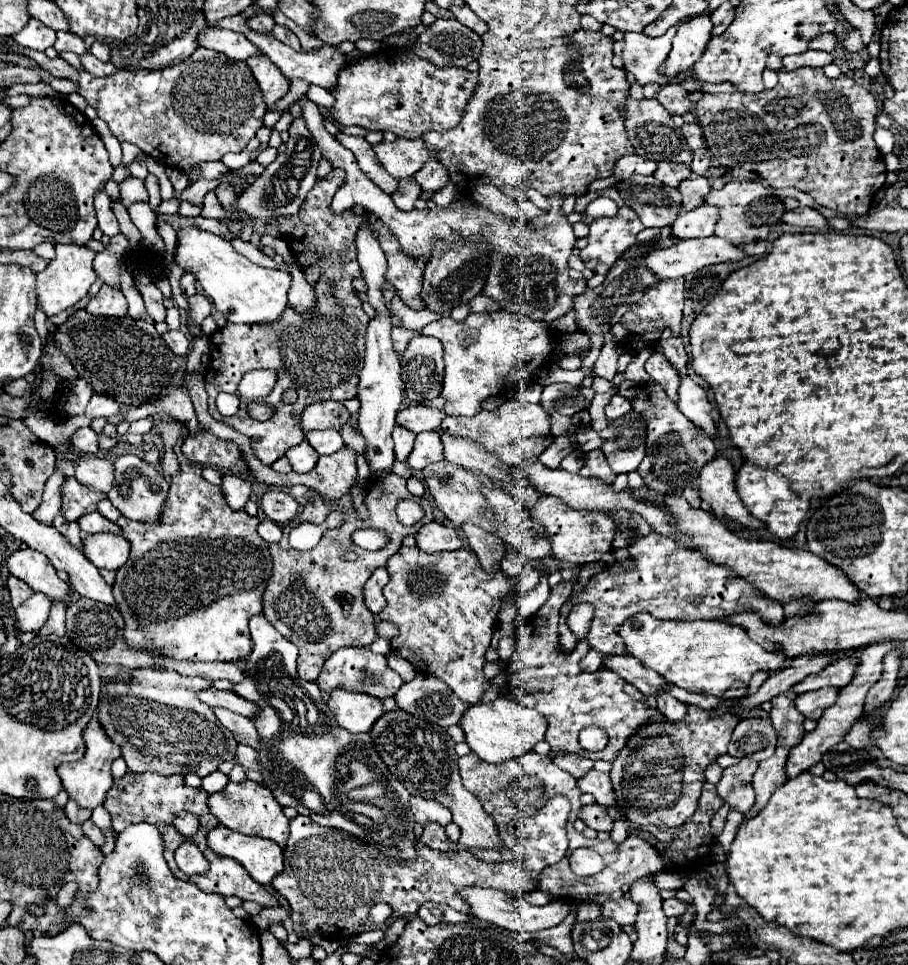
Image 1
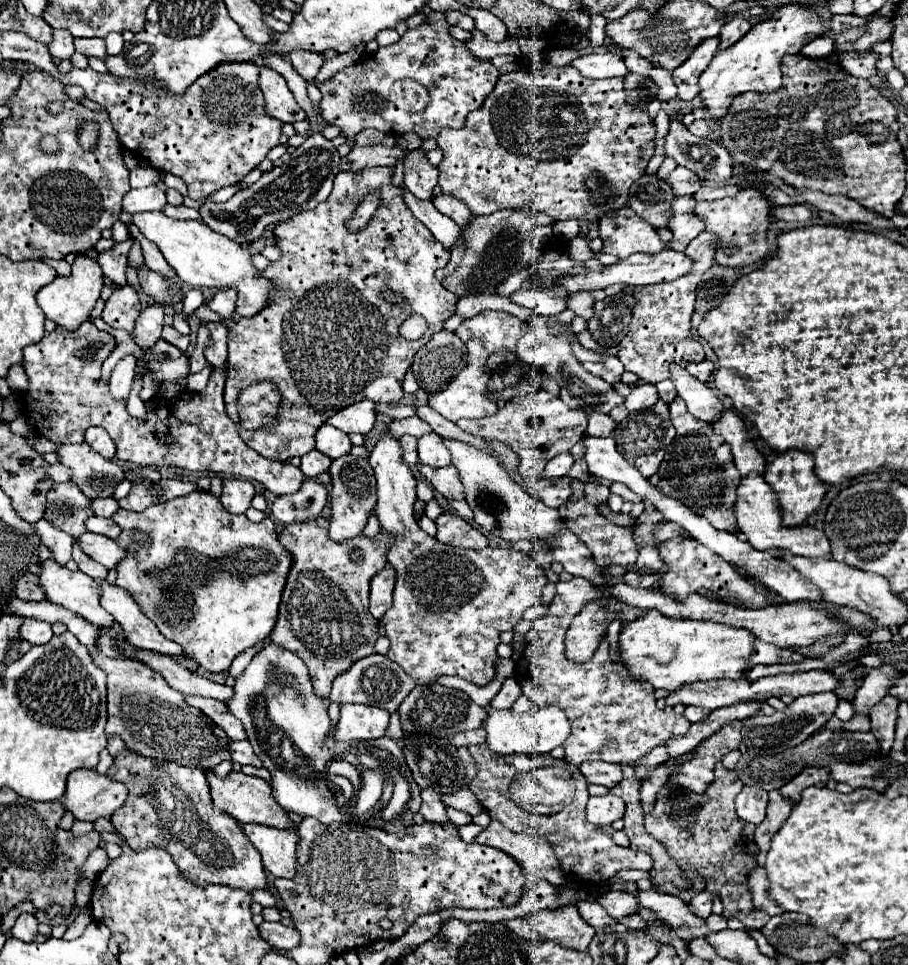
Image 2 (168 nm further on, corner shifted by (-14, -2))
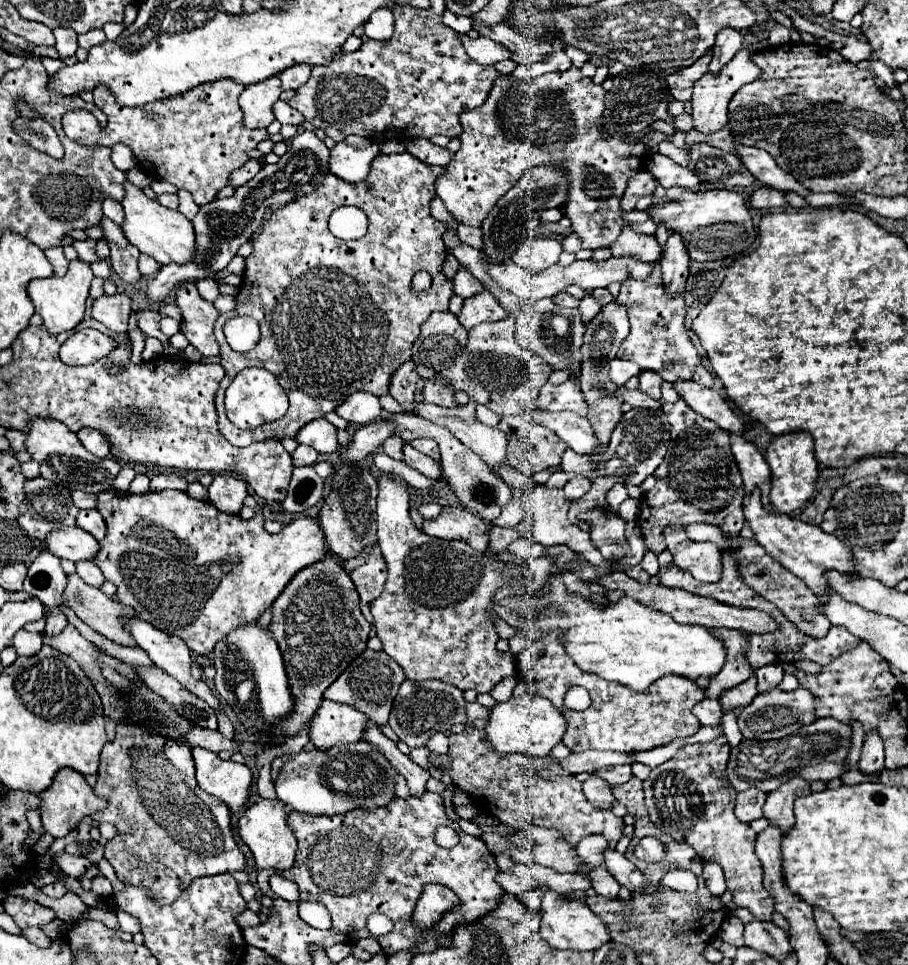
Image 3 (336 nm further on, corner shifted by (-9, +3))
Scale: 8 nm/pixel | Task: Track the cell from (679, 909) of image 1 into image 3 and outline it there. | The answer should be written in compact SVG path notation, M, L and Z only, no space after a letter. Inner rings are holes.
M705 862L703 864L703 878L705 878L705 884L709 888L709 892L713 896L721 896L725 892L725 876L723 876L723 870L721 866L717 866L715 862Z

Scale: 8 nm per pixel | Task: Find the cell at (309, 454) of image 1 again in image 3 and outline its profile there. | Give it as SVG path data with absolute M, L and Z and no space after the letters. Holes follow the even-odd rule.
M299 444L297 450L291 454L291 460L293 460L293 466L313 466L317 462L317 452L309 446L303 446Z

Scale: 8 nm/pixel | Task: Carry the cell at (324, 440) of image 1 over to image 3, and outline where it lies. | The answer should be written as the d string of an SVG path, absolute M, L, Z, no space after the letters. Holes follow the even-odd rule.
M317 418L313 422L307 422L303 426L303 430L297 434L297 442L315 448L321 454L339 450L337 428L333 424L329 424L327 418Z

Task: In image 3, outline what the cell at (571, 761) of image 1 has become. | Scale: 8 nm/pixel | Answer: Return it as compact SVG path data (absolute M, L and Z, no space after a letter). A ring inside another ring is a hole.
M621 764L621 766L601 768L601 770L597 770L597 776L601 776L601 778L603 778L605 782L609 782L611 786L617 786L617 784L629 782L629 778L631 778L633 774L631 774L631 766L629 766L629 764Z

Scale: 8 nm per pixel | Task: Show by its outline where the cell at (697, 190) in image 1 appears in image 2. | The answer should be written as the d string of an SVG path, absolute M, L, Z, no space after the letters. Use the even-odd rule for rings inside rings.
M684 195L684 197L676 197L672 203L674 209L674 217L668 223L668 229L674 231L674 239L668 245L670 249L676 251L684 251L686 245L700 233L704 231L704 223L702 219L696 219L694 215L694 205L696 199L692 195Z

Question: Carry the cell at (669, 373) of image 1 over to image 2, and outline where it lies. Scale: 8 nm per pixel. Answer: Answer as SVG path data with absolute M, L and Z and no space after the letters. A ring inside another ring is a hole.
M670 365L670 373L672 373L670 379L676 385L678 395L684 399L688 411L698 419L712 423L718 417L718 413L724 409L722 401L714 395L714 391L706 383L692 377L680 365Z

